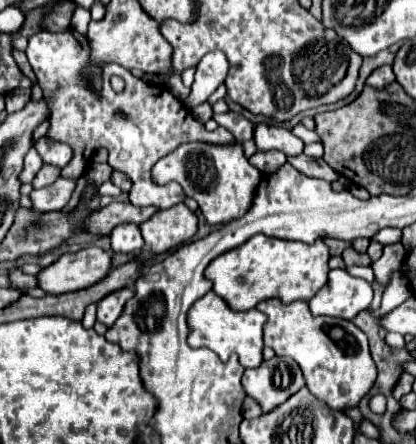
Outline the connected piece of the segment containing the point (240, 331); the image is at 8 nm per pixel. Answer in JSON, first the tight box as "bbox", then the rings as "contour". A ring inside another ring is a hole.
{"bbox":[189,292,267,368],"contour":[[[207,292],[191,308],[189,344],[195,348],[205,346],[205,348],[213,350],[223,362],[227,362],[231,354],[237,354],[241,366],[257,368],[263,362],[263,326],[265,326],[265,320],[267,320],[265,314],[259,312],[257,308],[247,310],[247,312],[233,312],[223,302],[223,298],[219,298],[215,292]]]}

